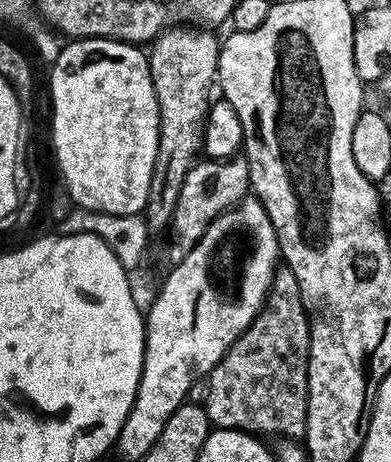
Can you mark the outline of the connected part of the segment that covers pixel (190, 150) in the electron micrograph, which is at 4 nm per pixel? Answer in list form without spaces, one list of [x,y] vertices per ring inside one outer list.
[[[172,26],[168,28],[166,32],[155,37],[149,48],[153,90],[157,94],[159,103],[159,141],[157,142],[157,158],[153,166],[153,178],[149,186],[145,215],[147,227],[155,234],[159,234],[162,228],[166,229],[170,225],[177,206],[177,194],[181,194],[181,182],[185,182],[185,174],[189,174],[189,170],[197,163],[197,157],[203,147],[203,122],[207,119],[207,110],[211,107],[213,99],[211,88],[213,92],[219,74],[220,37],[215,37],[211,33],[214,31],[208,30],[206,27],[190,27]]]

